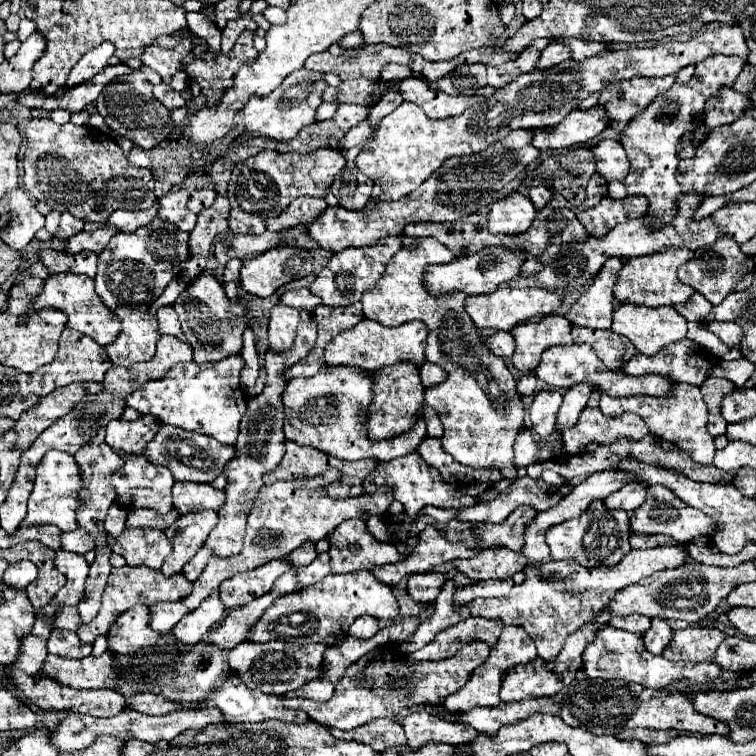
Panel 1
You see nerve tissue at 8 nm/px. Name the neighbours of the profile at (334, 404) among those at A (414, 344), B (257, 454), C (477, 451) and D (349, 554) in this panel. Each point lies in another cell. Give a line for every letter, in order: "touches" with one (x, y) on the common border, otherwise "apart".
A: touches (348, 365)
B: touches (284, 411)
C: touches (425, 421)
D: apart

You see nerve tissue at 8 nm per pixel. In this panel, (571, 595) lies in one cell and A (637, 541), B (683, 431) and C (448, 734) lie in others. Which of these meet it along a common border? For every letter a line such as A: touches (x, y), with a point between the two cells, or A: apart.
A: touches (656, 547)
B: apart
C: apart

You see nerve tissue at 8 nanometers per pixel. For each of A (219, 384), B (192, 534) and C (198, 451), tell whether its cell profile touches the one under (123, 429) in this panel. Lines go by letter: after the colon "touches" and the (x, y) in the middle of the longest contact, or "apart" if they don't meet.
A: touches (153, 416)
B: apart
C: touches (150, 440)

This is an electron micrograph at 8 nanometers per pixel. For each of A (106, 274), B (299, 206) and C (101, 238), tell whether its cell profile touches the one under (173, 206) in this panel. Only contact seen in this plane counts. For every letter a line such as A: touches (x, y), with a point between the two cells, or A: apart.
A: touches (173, 223)
B: apart
C: apart

